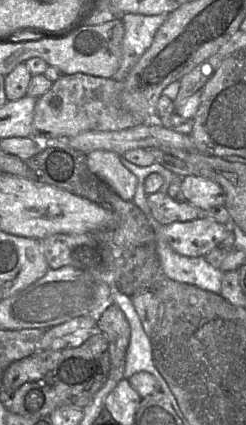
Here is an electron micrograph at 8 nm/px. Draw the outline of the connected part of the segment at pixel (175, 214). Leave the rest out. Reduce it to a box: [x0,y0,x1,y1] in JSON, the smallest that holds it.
[147,191,205,225]

